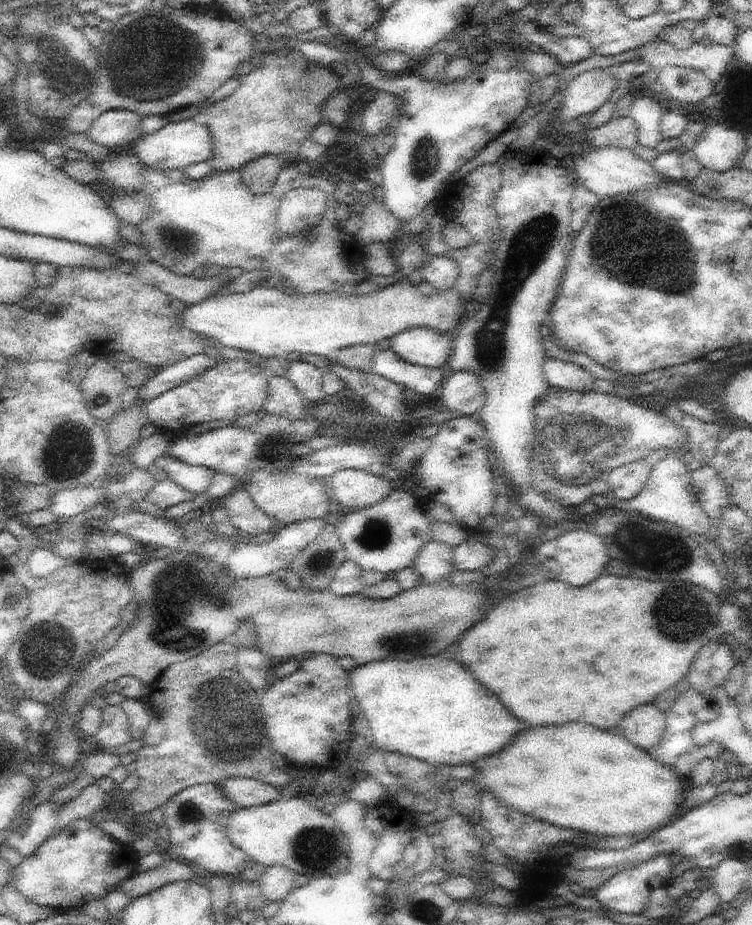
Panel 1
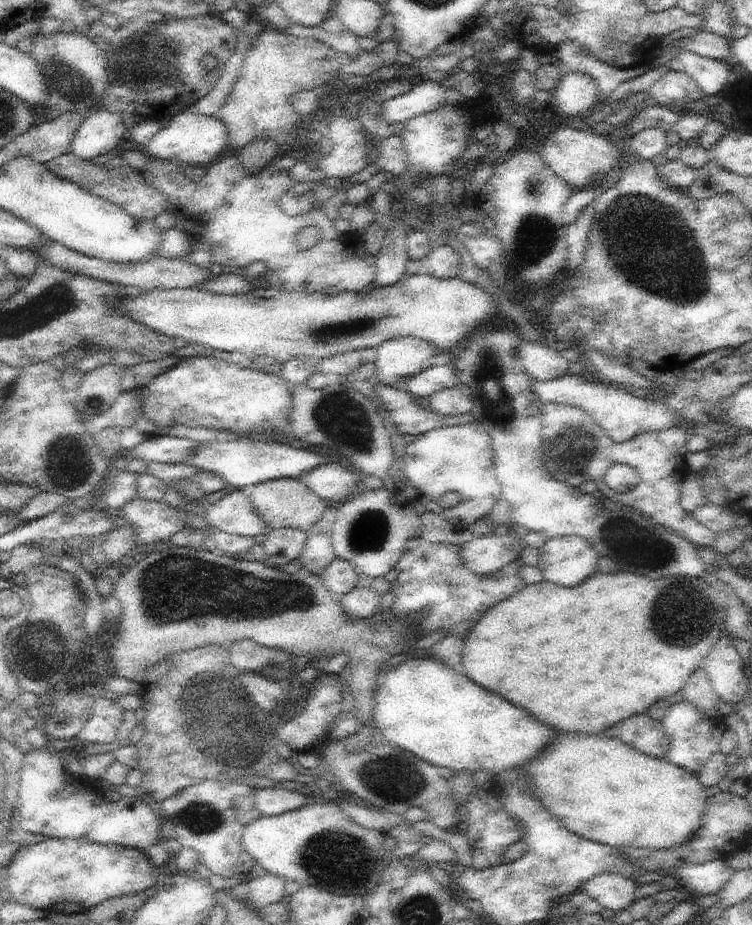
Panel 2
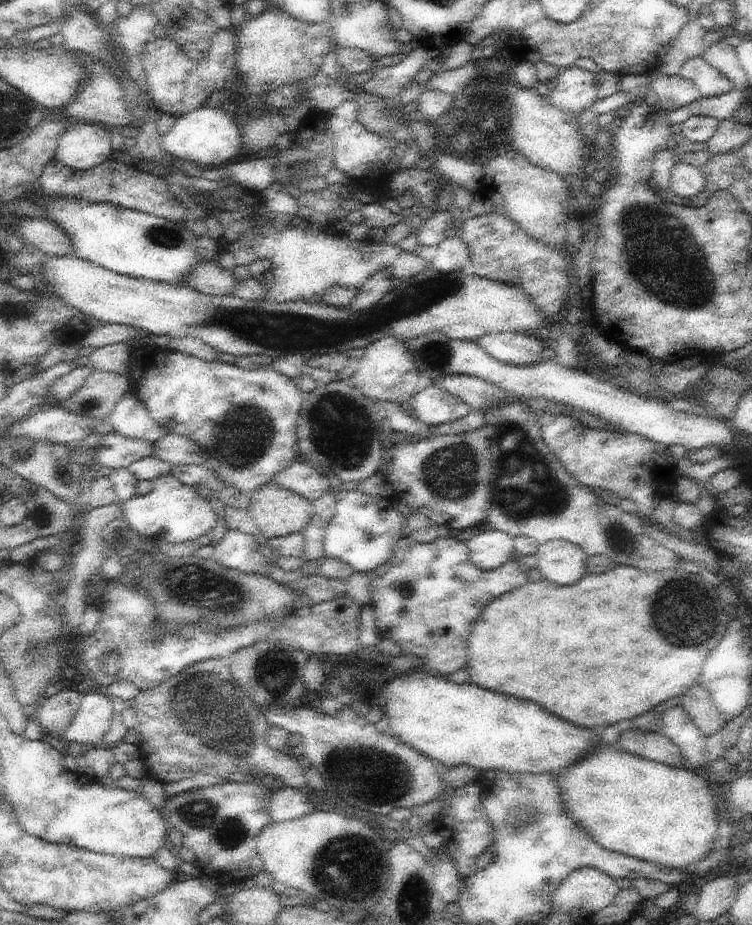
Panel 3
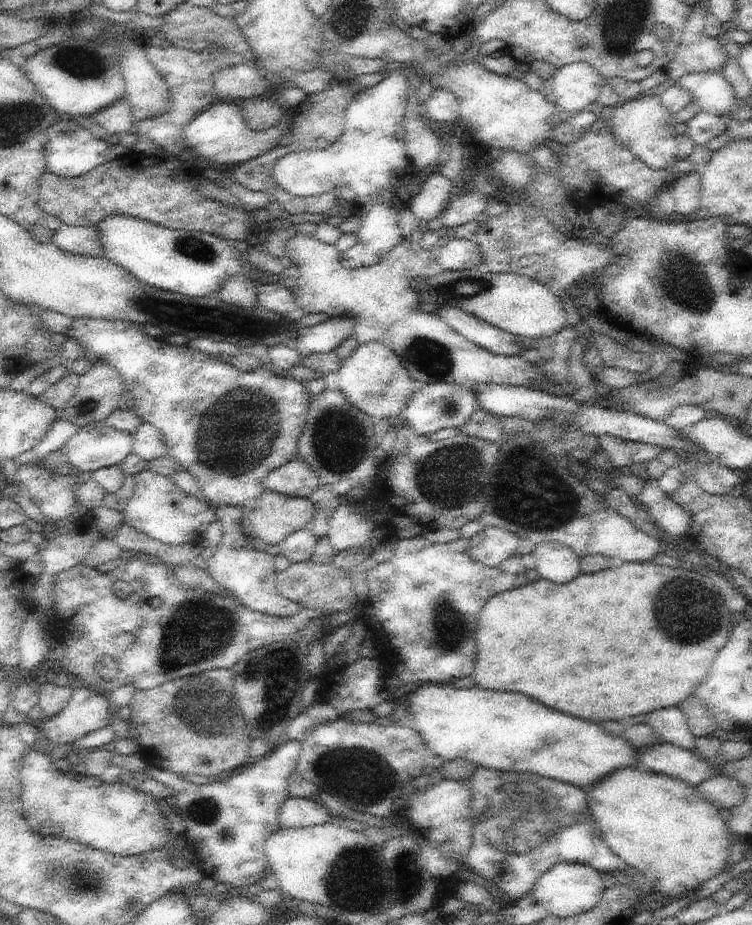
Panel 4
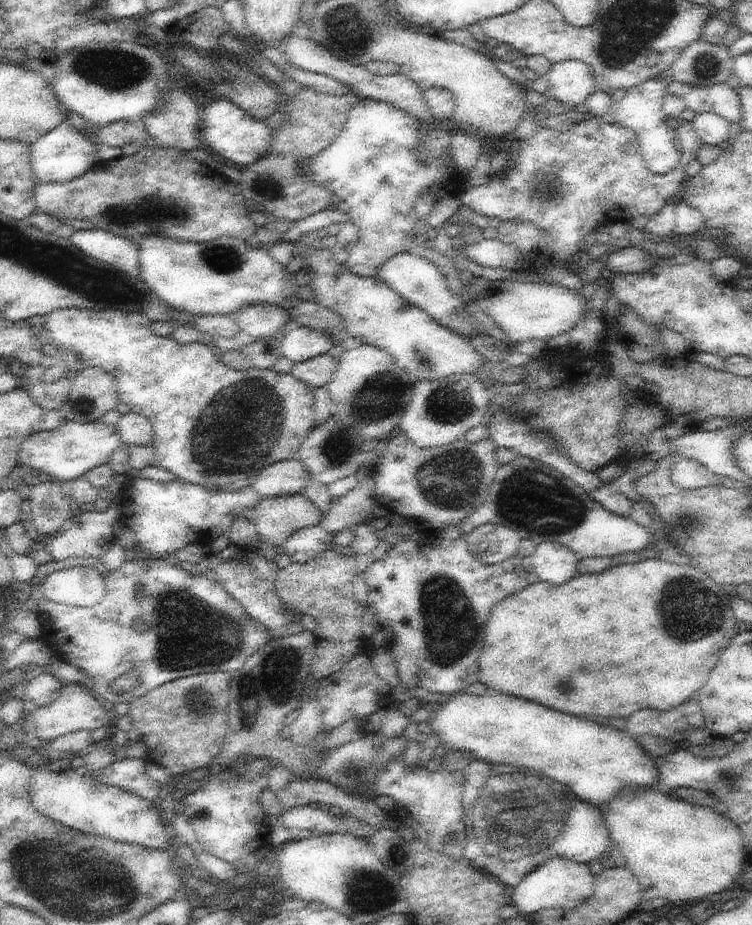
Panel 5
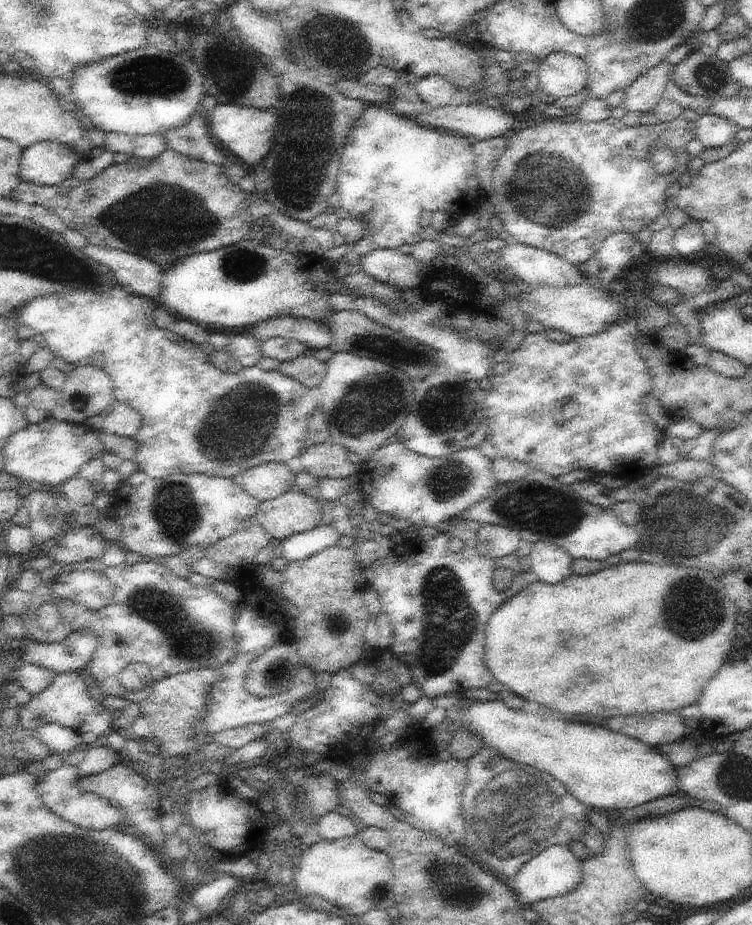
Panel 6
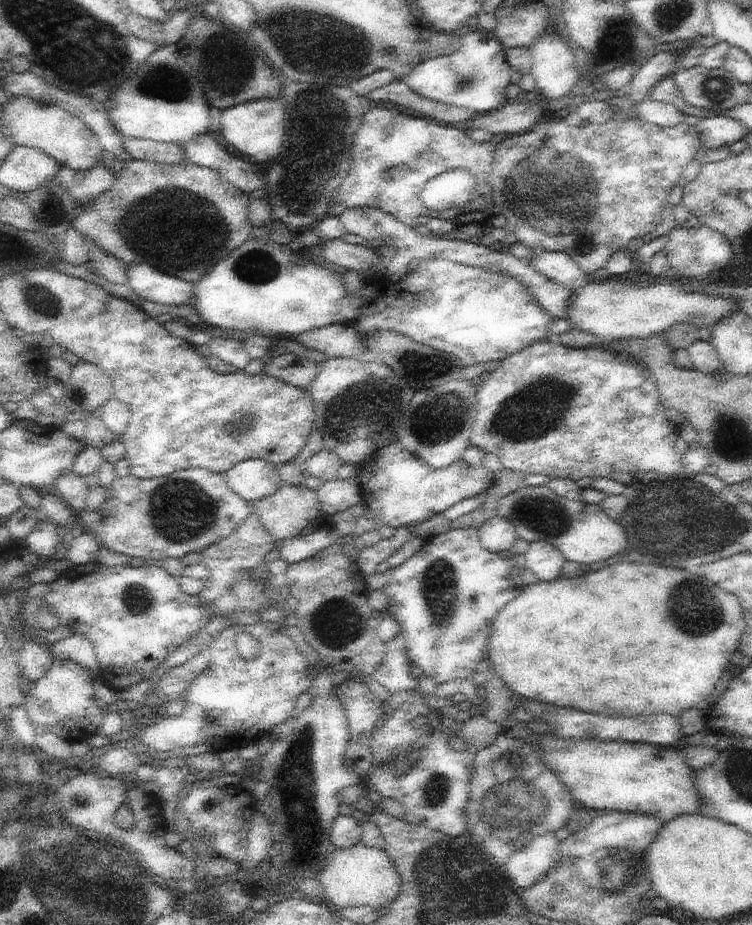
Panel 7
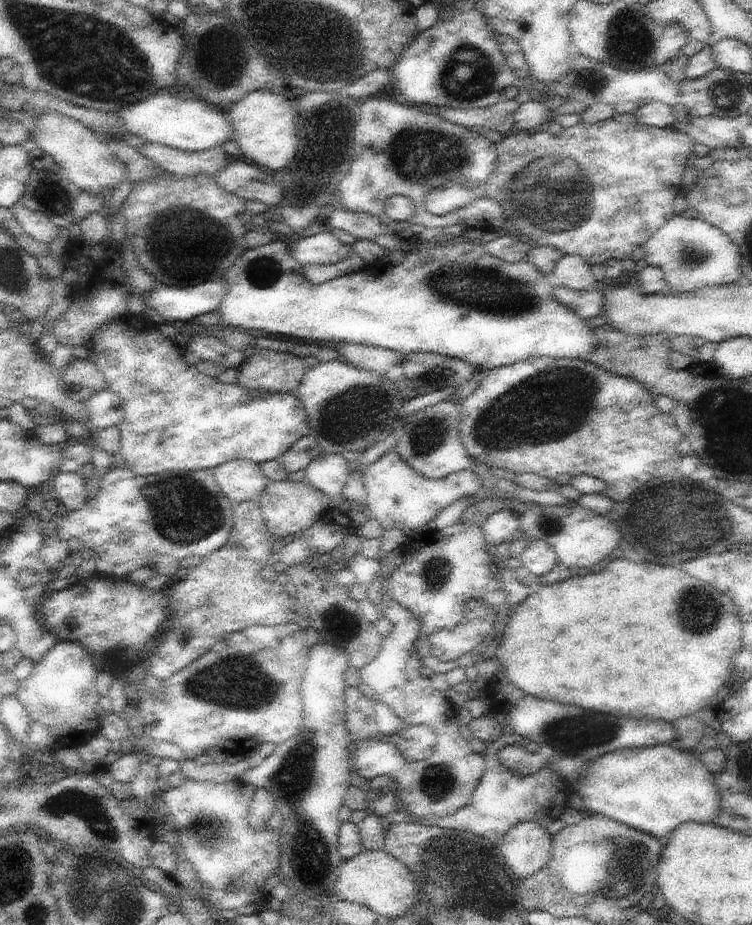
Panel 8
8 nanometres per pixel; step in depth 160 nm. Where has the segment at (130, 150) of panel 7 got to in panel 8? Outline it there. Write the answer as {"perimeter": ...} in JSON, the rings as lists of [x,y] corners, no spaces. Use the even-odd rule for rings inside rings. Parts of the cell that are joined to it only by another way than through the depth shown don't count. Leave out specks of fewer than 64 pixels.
{"perimeter":[[[145,143],[138,150],[163,171],[182,177],[210,175],[215,177],[226,166],[230,156],[221,146],[205,151],[188,152],[160,143]]]}

